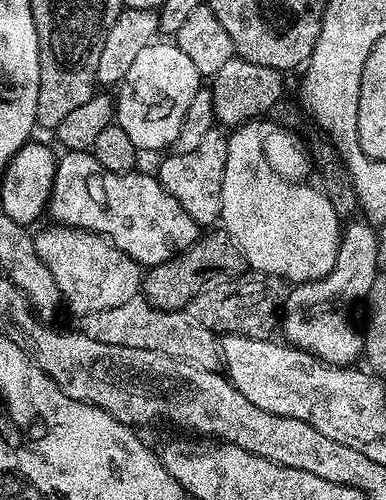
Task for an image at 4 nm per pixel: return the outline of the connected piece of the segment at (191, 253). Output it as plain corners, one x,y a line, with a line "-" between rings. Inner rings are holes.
214,232
203,233
187,250
173,254
167,262
156,264
145,271
141,293
153,306
158,306
161,310
181,310
189,307
196,293
194,274
200,273
201,270
243,269
244,259
230,235
225,232
210,233

